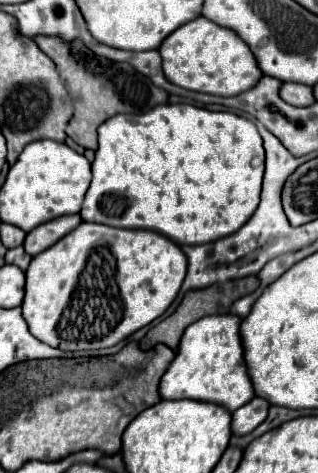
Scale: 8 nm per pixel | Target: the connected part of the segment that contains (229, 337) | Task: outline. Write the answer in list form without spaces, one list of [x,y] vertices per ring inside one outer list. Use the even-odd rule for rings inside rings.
[[[210,315],[186,327],[178,353],[160,379],[160,399],[194,399],[214,403],[226,411],[236,411],[254,397],[252,383],[246,375],[246,363],[240,343],[240,317],[236,315]]]

